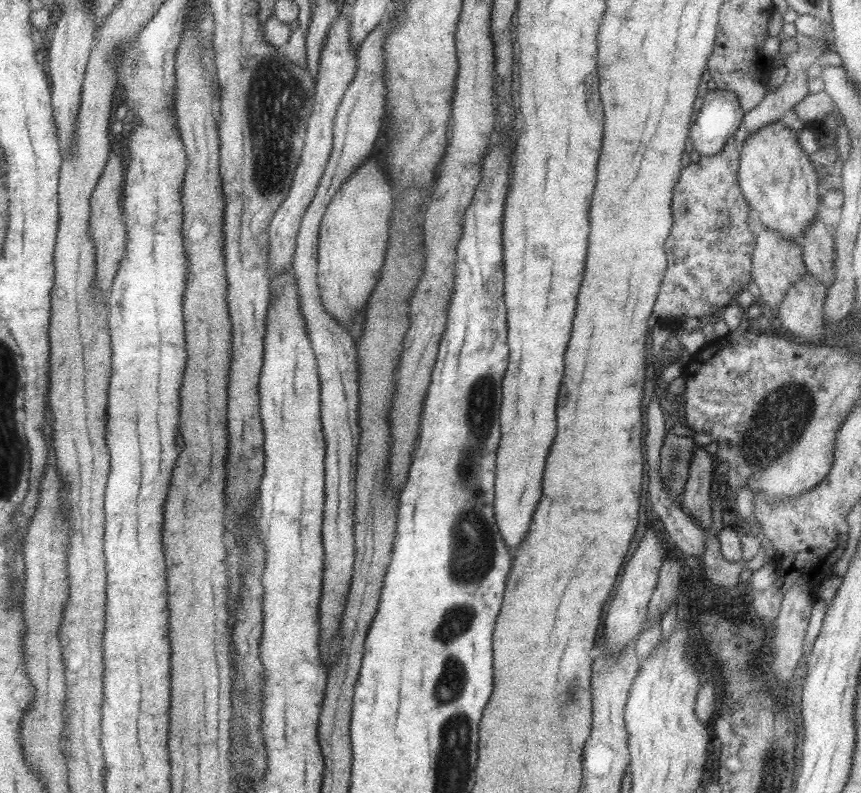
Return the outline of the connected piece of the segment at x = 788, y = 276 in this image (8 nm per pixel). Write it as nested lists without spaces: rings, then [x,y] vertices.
[[[763,226],[762,230],[758,232],[758,236],[755,237],[752,264],[752,280],[759,286],[761,292],[759,298],[770,308],[778,308],[786,290],[792,284],[796,284],[808,271],[803,261],[801,244],[788,240],[780,232],[774,231],[774,228],[766,228],[766,226]]]

